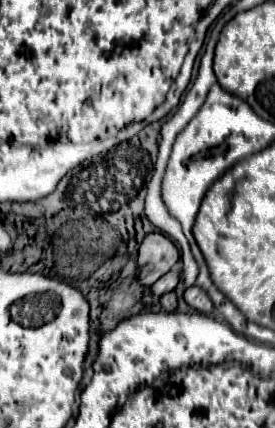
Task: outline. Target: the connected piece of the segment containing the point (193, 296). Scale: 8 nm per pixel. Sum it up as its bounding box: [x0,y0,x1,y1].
[185,286,213,312]

